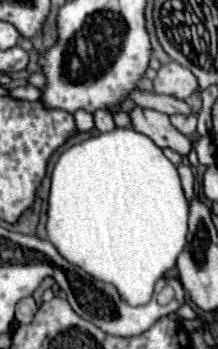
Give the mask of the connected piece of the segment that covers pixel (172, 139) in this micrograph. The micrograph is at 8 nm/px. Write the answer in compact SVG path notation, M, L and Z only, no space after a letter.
M136 106L128 116L130 116L130 122L132 122L132 128L136 132L148 136L156 146L172 148L182 156L186 156L190 152L192 140L188 136L180 134L176 128L172 128L166 114Z

